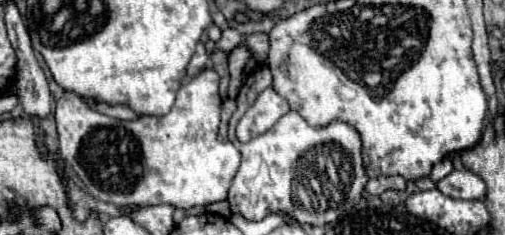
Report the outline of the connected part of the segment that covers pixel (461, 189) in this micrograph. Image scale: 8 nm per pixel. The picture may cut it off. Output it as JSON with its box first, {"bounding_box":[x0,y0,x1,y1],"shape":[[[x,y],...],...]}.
{"bounding_box":[436,169,486,201],"shape":[[[454,169],[436,185],[446,197],[454,197],[454,199],[480,199],[482,201],[486,195],[484,181],[468,169],[462,169],[462,171]]]}

